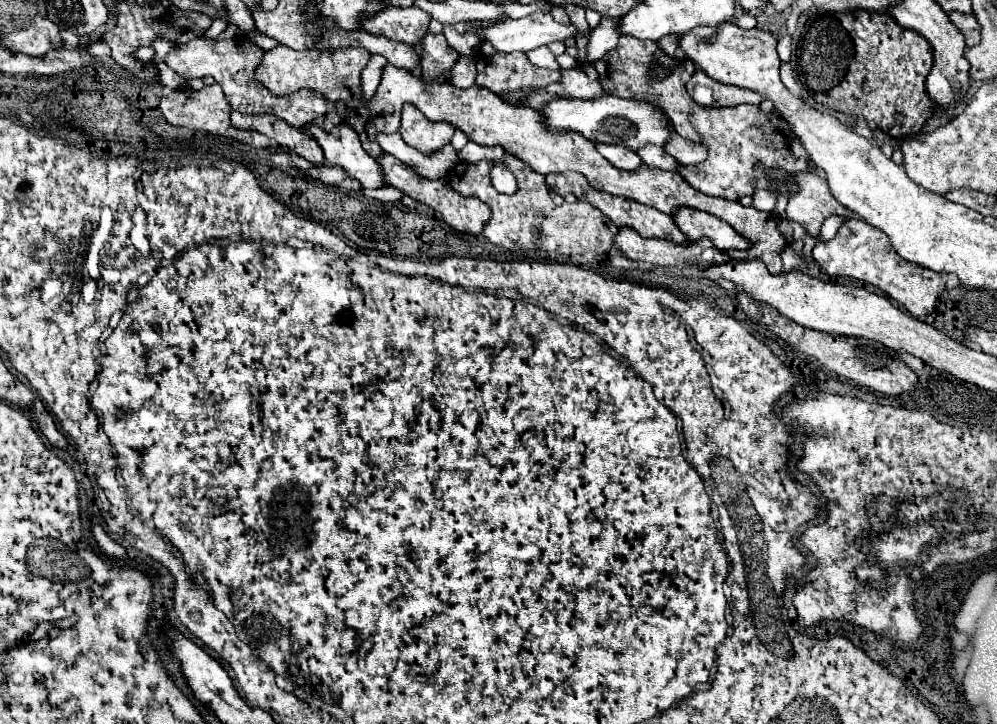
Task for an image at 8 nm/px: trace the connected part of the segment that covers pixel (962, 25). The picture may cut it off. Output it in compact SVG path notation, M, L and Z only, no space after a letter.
M951 12L951 14L949 14L949 18L951 18L951 20L953 20L953 24L963 32L967 48L971 48L971 46L975 46L975 44L979 42L979 38L981 38L981 26L979 26L979 22L977 22L975 14Z

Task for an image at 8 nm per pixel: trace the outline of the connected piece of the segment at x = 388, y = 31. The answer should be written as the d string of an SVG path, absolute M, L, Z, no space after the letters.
M385 6L377 14L361 16L361 28L371 34L379 34L391 40L399 40L405 44L415 44L421 36L427 34L431 16L419 8L405 10L399 6Z

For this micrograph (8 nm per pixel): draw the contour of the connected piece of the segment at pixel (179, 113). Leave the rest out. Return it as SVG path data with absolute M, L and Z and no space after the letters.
M213 84L210 86L203 86L201 90L191 90L191 88L185 88L185 90L171 90L167 92L163 98L161 98L161 104L159 104L165 120L173 126L185 126L185 128L201 128L201 130L207 130L211 134L219 134L219 136L227 136L227 138L237 138L239 142L245 142L245 144L253 144L253 146L261 146L261 148L267 148L269 146L269 138L259 134L259 132L247 132L247 130L237 130L237 128L231 128L229 124L229 112L231 112L231 106L221 90L219 84Z

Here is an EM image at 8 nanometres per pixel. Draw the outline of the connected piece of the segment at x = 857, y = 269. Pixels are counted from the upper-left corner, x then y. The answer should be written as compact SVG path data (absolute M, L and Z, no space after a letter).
M851 218L845 226L841 226L835 238L825 242L817 240L813 248L813 256L815 262L829 276L851 276L867 284L873 284L881 288L889 298L901 302L915 318L923 318L935 310L937 294L945 290L945 282L947 282L947 274L939 274L919 264L903 260L897 252L891 250L889 238L883 234L883 230L877 230L867 222L855 218Z

